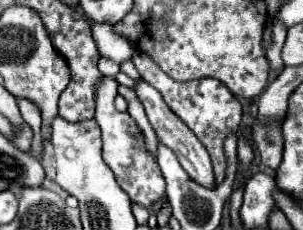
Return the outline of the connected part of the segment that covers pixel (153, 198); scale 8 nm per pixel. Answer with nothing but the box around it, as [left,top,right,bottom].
[94,77,166,209]

